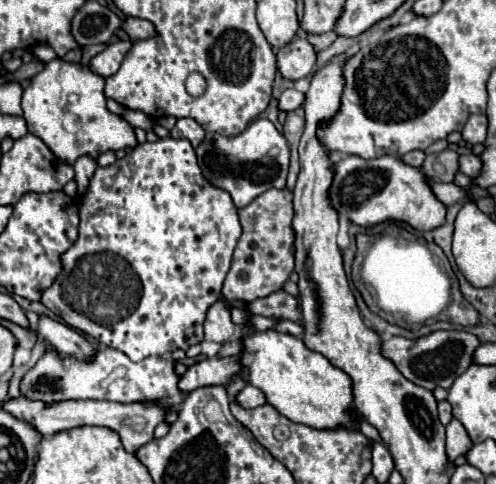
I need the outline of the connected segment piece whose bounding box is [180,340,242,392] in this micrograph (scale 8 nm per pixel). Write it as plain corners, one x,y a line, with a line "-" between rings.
230,340
222,344
214,358
206,358
188,368
188,372
180,378
180,388
184,392
192,392
200,386
230,382
230,378
240,372
240,352
242,340

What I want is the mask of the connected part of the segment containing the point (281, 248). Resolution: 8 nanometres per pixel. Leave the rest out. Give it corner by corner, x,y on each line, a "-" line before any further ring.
268,190
258,196
252,204
238,210
242,236
236,244
230,272
224,280
222,296
226,300
256,300
268,296
284,286
290,272
294,270
294,232
292,232
292,192
284,190

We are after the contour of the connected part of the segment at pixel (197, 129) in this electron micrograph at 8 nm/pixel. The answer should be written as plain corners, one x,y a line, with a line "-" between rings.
180,118
176,122
176,126
170,130
170,136
172,138
186,138
186,140
190,140
192,146
198,146
204,140
204,130
196,120

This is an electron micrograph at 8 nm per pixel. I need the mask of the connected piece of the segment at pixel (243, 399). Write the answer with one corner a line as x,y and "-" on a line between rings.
244,386
238,394
236,394
236,402
242,406
242,408
256,408
256,406
262,406
266,404
266,398
264,394
254,388
254,386

